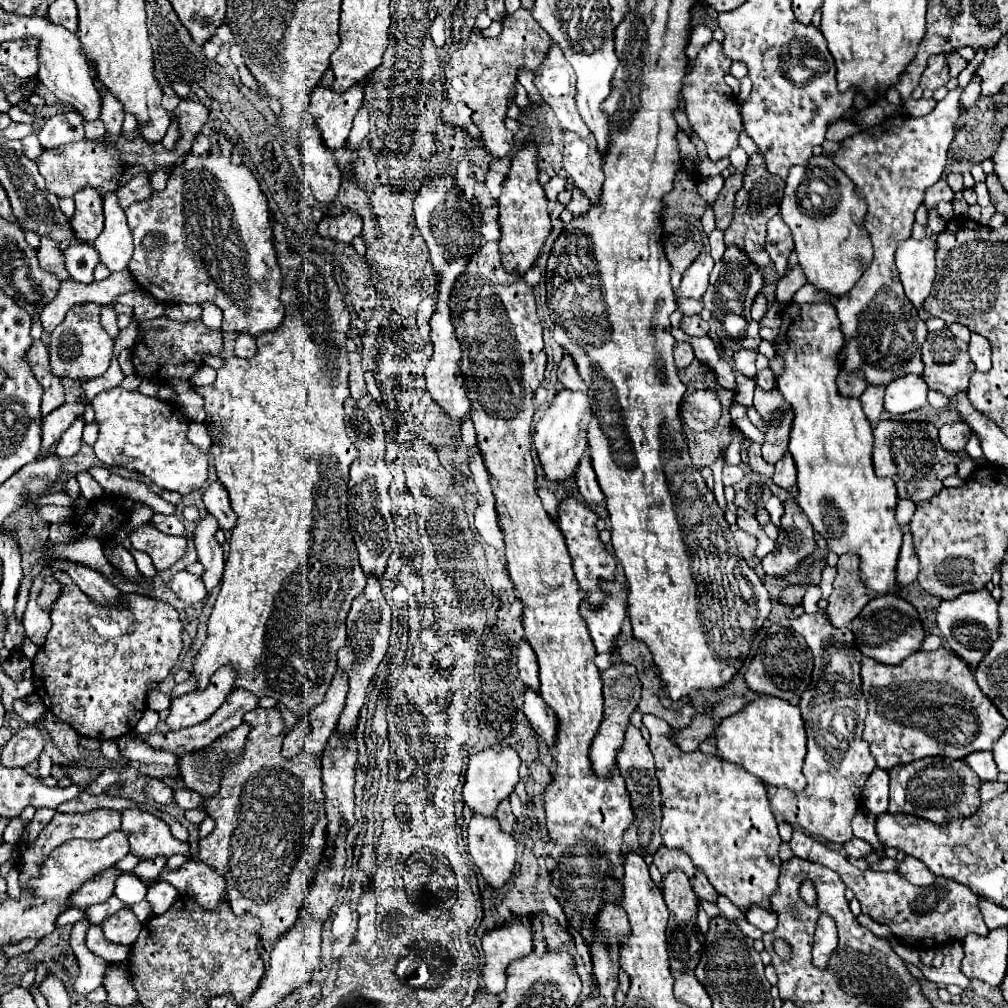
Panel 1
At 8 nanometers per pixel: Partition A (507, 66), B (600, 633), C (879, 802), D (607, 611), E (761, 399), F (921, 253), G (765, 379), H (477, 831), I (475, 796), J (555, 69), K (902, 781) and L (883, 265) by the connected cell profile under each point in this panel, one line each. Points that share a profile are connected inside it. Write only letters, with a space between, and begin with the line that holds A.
A
B D
C
E
F
G
H
I
J
K
L

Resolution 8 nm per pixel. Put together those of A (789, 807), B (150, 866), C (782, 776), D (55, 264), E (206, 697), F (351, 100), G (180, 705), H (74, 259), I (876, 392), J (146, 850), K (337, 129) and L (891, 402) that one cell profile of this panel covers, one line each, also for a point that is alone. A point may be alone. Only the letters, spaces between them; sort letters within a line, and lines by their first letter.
A
B
C
D
E G
F K
H
I
J
L

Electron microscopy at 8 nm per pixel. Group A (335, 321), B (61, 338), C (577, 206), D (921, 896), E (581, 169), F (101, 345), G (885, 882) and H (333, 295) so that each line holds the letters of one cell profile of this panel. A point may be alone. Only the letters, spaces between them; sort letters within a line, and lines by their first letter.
A H
B F
C
D G
E

